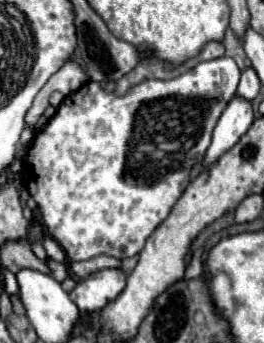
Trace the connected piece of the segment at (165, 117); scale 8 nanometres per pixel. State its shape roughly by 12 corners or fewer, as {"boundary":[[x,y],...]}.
{"boundary":[[231,57],[85,83],[21,181],[71,261],[133,257],[235,97]]}

